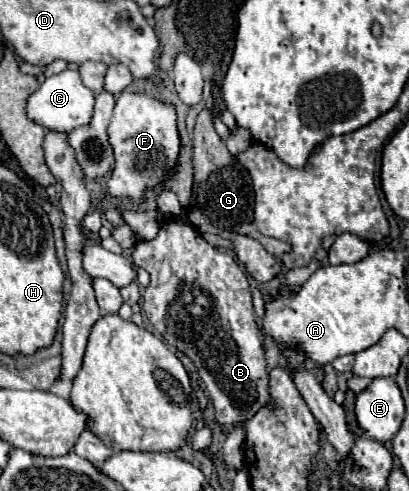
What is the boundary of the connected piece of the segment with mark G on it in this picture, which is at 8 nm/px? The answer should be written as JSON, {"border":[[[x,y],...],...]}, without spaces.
{"border":[[[207,110],[199,112],[195,132],[193,132],[193,170],[195,170],[195,182],[193,182],[195,204],[211,224],[215,224],[221,230],[245,234],[245,236],[259,240],[263,244],[263,248],[267,248],[267,252],[271,252],[277,258],[281,258],[285,252],[291,250],[291,246],[287,242],[263,236],[257,230],[257,226],[253,222],[255,194],[253,194],[253,186],[251,186],[251,178],[249,178],[247,170],[241,164],[237,164],[233,154],[229,154],[229,150],[225,148],[225,142],[215,132],[213,118]]]}

